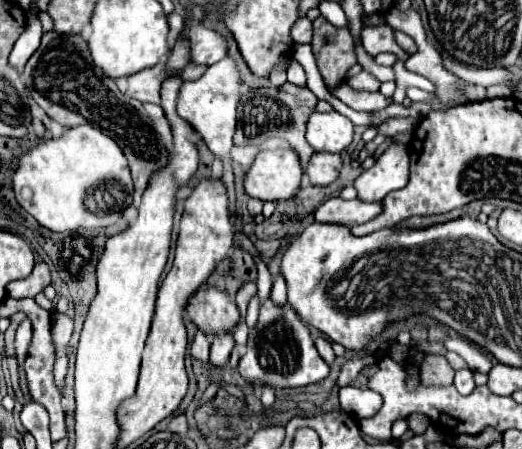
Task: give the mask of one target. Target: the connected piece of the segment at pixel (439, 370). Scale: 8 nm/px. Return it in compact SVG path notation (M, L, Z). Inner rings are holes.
M425 354L421 362L421 380L427 386L449 386L455 370L441 354Z

